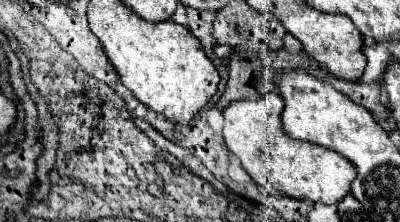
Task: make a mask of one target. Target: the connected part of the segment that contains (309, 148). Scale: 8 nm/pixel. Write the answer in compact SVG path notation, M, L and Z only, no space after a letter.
M279 94L231 102L223 110L223 138L227 148L241 160L243 170L263 188L275 188L295 200L337 204L349 194L349 186L355 180L355 168L333 150L285 136L281 128L283 108L285 102Z

